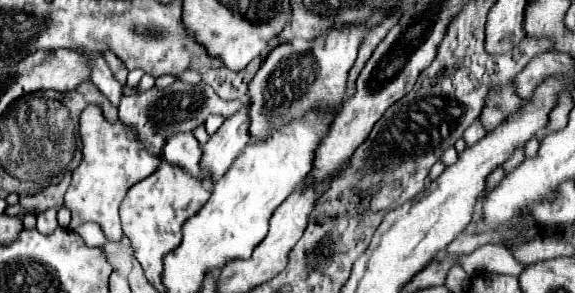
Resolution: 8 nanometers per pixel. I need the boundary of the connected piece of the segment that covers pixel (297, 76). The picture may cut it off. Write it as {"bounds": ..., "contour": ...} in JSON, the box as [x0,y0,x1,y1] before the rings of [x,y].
{"bounds":[248,25,366,137],"contour":[[[342,25],[310,41],[294,39],[278,45],[264,59],[248,89],[252,137],[266,137],[270,129],[284,125],[290,117],[298,117],[298,113],[306,113],[306,109],[330,109],[338,105],[346,95],[348,71],[356,61],[366,31],[366,25]]]}

